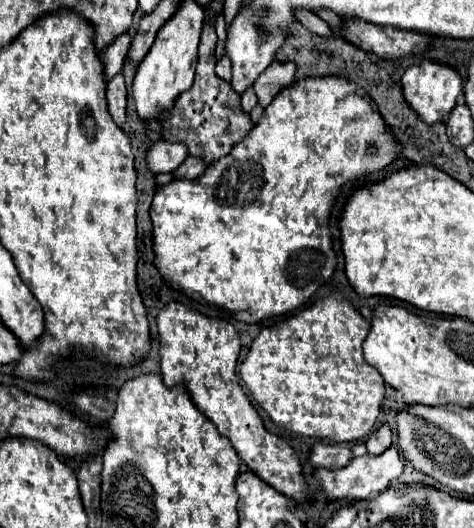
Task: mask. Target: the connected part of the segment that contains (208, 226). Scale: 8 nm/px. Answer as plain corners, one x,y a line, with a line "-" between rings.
316,77
286,87
232,153
212,163
198,179
174,179
156,191
150,207
156,269
174,291
224,307
244,323
306,305
336,267
328,221
340,187
382,171
400,155
398,141
388,131
366,91
346,79

